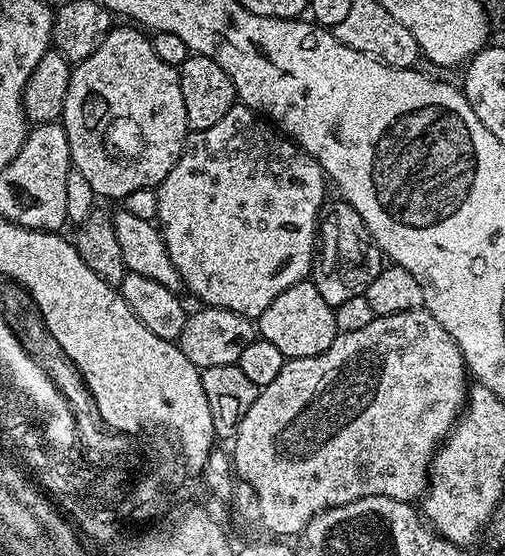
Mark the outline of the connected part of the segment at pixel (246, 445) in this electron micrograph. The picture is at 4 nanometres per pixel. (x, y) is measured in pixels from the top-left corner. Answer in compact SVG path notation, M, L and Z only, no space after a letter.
M424 307L415 310L407 310L403 314L387 314L386 316L374 316L367 326L360 330L342 332L323 350L323 354L315 354L311 358L299 358L298 360L286 359L283 370L275 382L258 391L255 402L251 402L251 410L243 414L243 422L239 422L237 435L232 437L231 464L236 475L246 480L255 490L259 498L259 524L262 524L269 533L277 538L296 537L300 534L307 522L315 518L328 508L343 506L347 502L355 502L359 498L368 496L386 496L406 502L420 501L425 495L429 483L429 464L433 460L435 449L448 436L453 425L456 424L458 416L461 415L467 399L467 369L465 359L451 334L435 322L435 318Z

